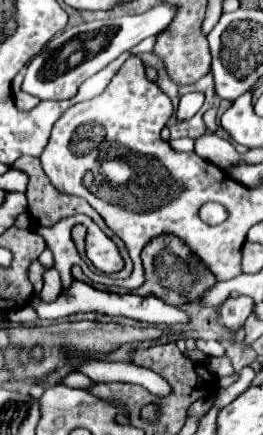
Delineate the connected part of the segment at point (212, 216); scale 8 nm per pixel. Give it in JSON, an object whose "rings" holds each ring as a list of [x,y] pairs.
{"rings":[[[212,202],[212,204],[204,204],[202,210],[200,210],[200,218],[206,220],[206,224],[220,224],[224,222],[228,216],[226,208],[218,202]]]}

